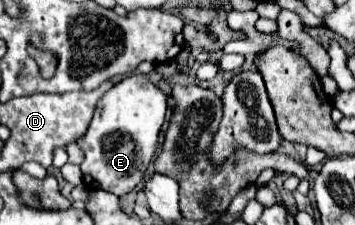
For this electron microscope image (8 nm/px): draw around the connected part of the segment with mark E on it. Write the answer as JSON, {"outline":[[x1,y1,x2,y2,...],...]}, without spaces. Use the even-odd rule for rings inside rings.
{"outline":[[132,73,116,83,98,101,88,131,78,137,84,151,82,179,90,189,104,189,114,195,126,195,142,183,148,163,154,159,158,131,166,117,166,95,142,73]]}

